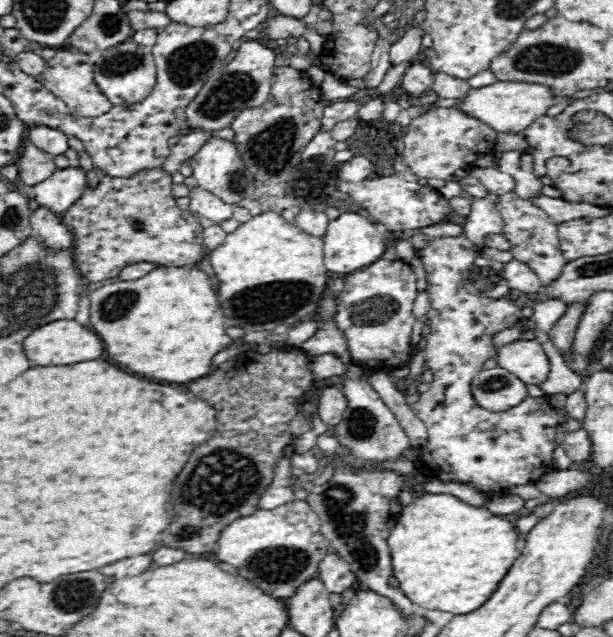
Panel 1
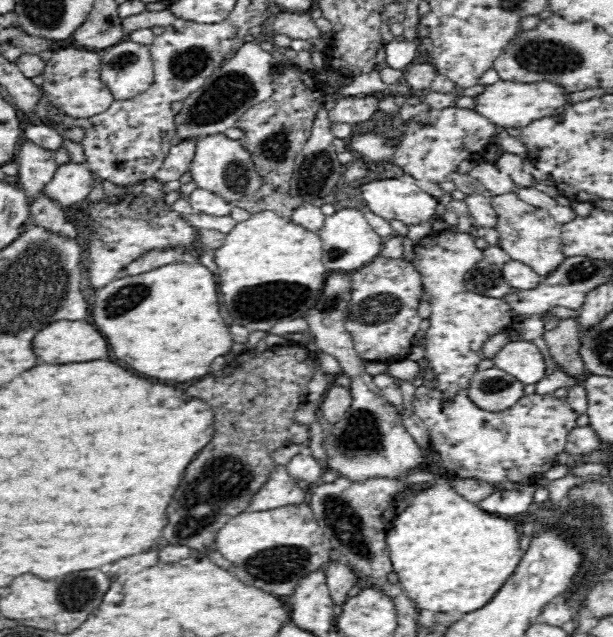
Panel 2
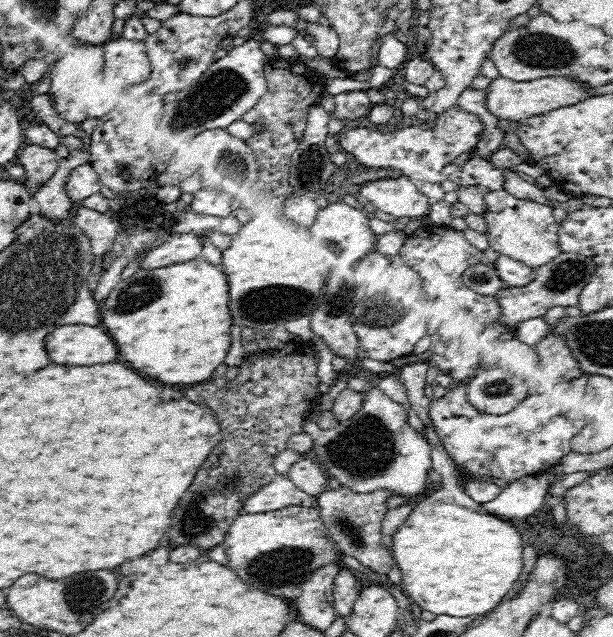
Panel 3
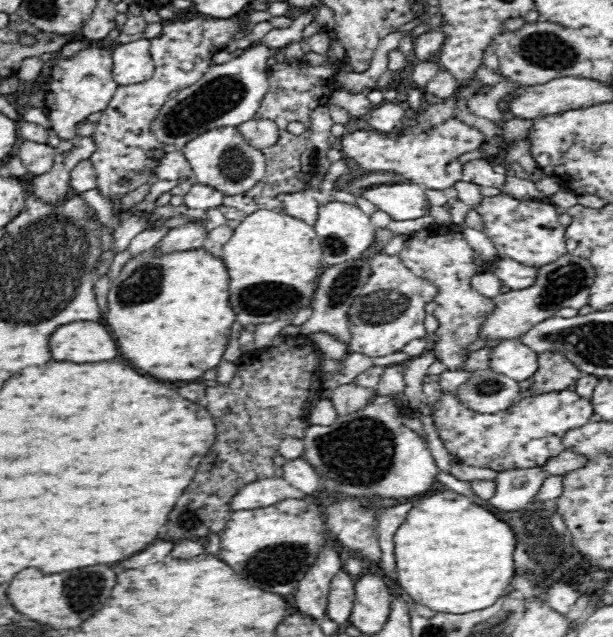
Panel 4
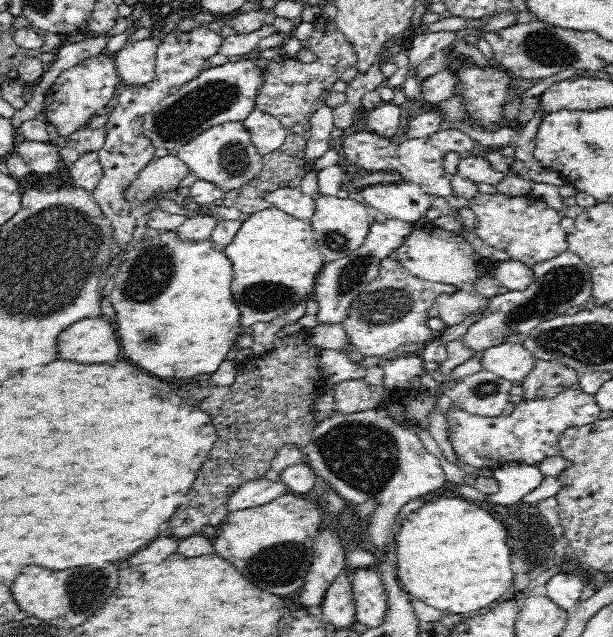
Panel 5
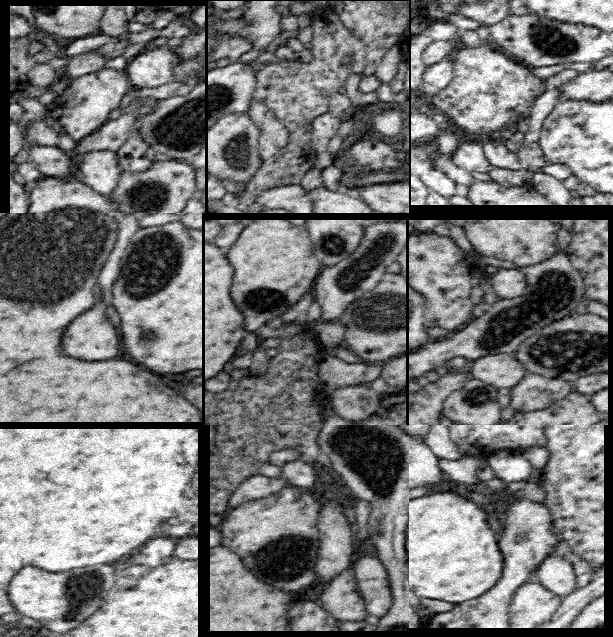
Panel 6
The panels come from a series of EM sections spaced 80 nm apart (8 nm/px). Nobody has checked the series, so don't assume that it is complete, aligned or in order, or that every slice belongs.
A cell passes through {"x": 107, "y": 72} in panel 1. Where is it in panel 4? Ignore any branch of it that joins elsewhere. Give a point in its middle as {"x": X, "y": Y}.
{"x": 133, "y": 63}

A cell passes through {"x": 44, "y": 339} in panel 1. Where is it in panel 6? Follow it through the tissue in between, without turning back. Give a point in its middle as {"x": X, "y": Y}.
{"x": 91, "y": 337}

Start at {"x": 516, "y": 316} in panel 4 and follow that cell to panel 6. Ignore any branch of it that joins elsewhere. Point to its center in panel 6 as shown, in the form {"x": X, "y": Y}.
{"x": 554, "y": 288}

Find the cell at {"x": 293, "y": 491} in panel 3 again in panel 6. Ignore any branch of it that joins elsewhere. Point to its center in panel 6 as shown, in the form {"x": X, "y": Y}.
{"x": 257, "y": 487}

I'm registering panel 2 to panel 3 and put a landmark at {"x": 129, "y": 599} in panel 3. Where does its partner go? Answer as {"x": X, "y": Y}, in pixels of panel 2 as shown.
{"x": 125, "y": 596}

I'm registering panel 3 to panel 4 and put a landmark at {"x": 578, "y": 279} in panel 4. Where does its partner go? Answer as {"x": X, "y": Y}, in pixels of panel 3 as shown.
{"x": 574, "y": 276}

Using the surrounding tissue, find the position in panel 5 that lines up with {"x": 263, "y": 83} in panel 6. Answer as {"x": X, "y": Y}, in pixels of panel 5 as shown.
{"x": 260, "y": 83}

